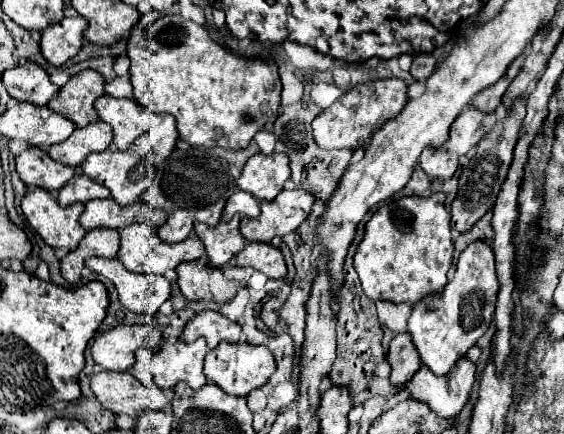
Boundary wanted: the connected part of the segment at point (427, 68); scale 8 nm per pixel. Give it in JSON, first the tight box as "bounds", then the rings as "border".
{"bounds":[411,53,435,81],"border":[[[419,53],[419,55],[413,57],[411,75],[417,81],[425,81],[433,71],[435,71],[435,57],[431,53]]]}

